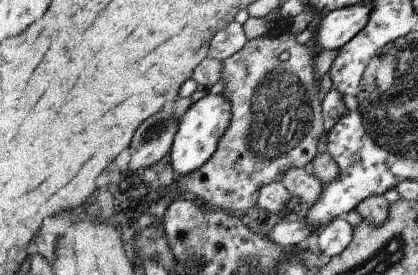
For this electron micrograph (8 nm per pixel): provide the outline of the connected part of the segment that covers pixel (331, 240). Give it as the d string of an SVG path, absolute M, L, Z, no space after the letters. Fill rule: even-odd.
M345 217L336 218L326 227L321 228L315 238L321 252L328 257L334 257L350 245L353 238L353 227L345 220Z

